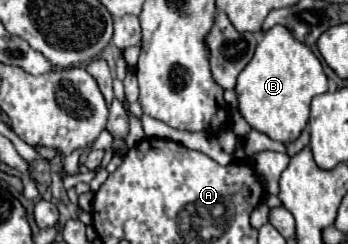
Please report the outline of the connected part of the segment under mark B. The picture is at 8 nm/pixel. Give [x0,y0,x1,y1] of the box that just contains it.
[235,26,327,144]

